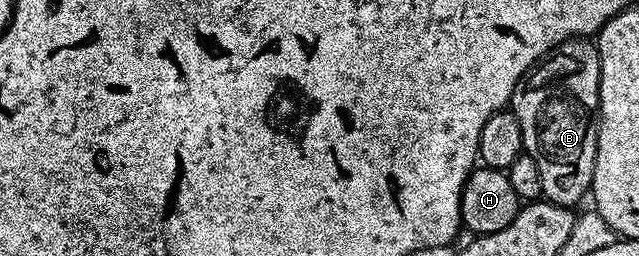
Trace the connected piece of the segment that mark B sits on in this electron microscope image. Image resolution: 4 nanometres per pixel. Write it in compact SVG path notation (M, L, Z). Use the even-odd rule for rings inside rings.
M590 39L566 40L554 52L539 61L511 95L510 111L521 122L523 150L537 162L541 170L542 199L549 204L574 209L575 203L591 191L593 166L599 133L599 50Z

